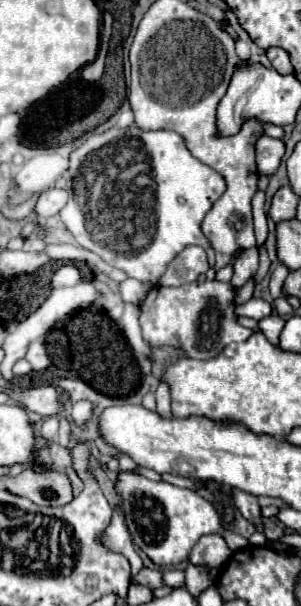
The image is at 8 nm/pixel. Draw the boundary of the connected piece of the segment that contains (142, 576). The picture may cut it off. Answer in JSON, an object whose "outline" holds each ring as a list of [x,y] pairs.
{"outline":[[[142,568],[138,574],[130,576],[130,584],[144,584],[152,590],[162,586],[162,574],[160,570],[150,570],[150,568]]]}

